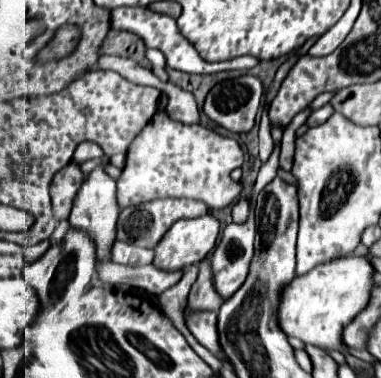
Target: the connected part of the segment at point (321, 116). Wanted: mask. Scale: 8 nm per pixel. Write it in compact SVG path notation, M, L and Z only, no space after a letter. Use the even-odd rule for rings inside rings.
M323 105L321 109L317 109L317 111L311 113L311 117L307 119L307 125L309 125L309 127L317 127L317 125L325 123L325 121L333 115L333 111L335 111L335 109L333 109L331 105Z

